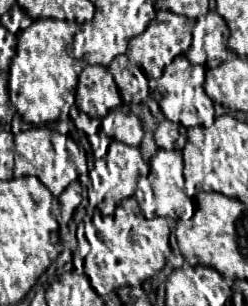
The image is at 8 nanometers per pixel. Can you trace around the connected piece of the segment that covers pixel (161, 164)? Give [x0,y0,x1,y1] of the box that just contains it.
[134,149,191,219]

